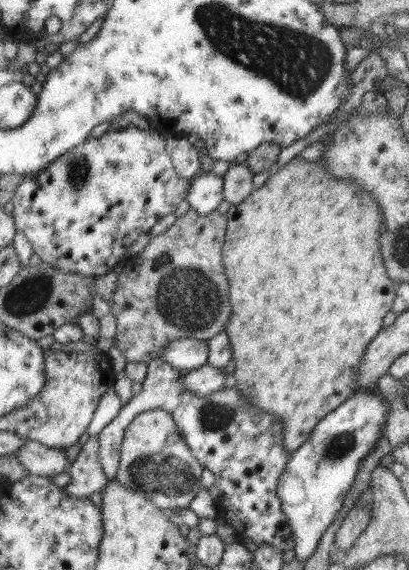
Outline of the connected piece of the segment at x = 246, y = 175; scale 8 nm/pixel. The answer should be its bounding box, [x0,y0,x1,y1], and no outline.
[223,160,255,205]

